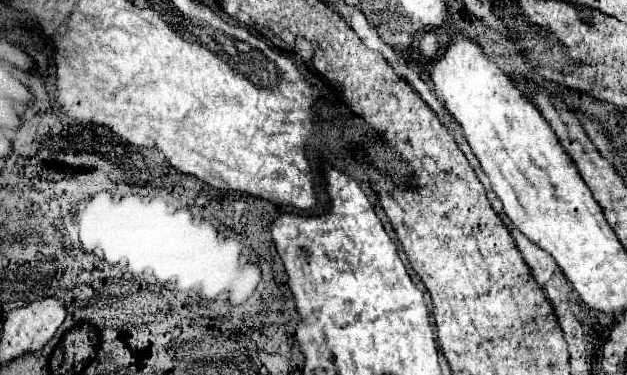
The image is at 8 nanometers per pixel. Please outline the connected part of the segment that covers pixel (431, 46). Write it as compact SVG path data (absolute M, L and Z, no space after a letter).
M424 34L422 40L420 40L420 54L424 58L438 58L442 54L442 48L440 48L440 38L436 34Z

